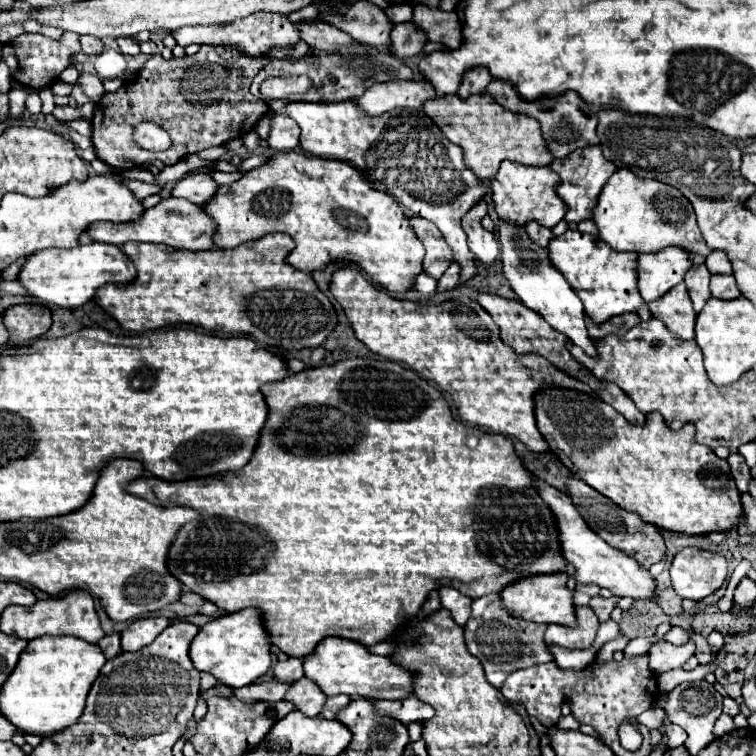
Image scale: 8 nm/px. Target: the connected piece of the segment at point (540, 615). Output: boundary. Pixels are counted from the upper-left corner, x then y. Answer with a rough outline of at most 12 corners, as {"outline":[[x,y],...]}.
{"outline":[[535,574],[499,598],[517,618],[577,626],[567,574]]}

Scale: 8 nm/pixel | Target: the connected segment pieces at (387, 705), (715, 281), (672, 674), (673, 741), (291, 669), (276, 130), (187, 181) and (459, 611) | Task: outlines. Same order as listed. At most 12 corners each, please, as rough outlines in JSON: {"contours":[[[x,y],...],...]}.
{"contours":[[[419,698],[379,700],[375,712],[409,726],[435,710]],[[715,274],[711,294],[721,300],[741,296],[733,274]],[[715,666],[676,668],[657,676],[660,692],[670,692],[683,682],[701,680]],[[675,724],[665,726],[667,746],[677,748],[687,740],[687,732]],[[287,658],[273,666],[273,678],[295,682],[303,678],[303,660]],[[275,112],[267,144],[275,150],[299,146],[299,126]],[[195,172],[177,182],[173,196],[197,206],[211,202],[219,184]],[[451,586],[439,590],[441,606],[459,626],[471,616],[471,598]]]}

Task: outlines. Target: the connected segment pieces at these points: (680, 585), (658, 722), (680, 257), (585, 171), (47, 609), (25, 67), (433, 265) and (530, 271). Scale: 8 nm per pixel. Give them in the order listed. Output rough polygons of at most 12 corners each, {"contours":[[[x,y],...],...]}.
{"contours":[[[683,548],[671,564],[681,598],[703,600],[727,576],[719,554]],[[655,704],[645,710],[637,722],[649,730],[659,730],[665,712]],[[679,248],[639,254],[637,286],[645,302],[661,298],[691,268]],[[601,146],[553,164],[567,222],[593,218],[599,192],[617,170]],[[71,590],[7,606],[1,632],[33,640],[105,636],[93,596]],[[25,32],[3,46],[11,76],[29,88],[59,80],[81,50],[61,40]],[[409,218],[427,254],[423,272],[439,280],[451,264],[451,250],[437,226]],[[499,226],[517,298],[597,356],[579,296],[525,226]]]}

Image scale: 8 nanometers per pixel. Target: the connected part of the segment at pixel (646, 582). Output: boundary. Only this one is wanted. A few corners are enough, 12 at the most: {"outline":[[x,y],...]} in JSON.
{"outline":[[535,480],[577,582],[653,598],[633,558],[589,530],[567,494]]}

